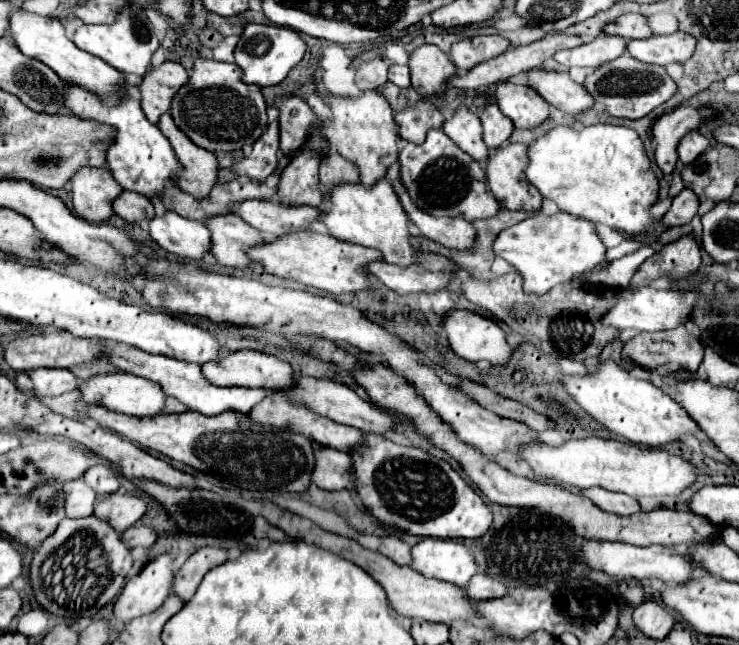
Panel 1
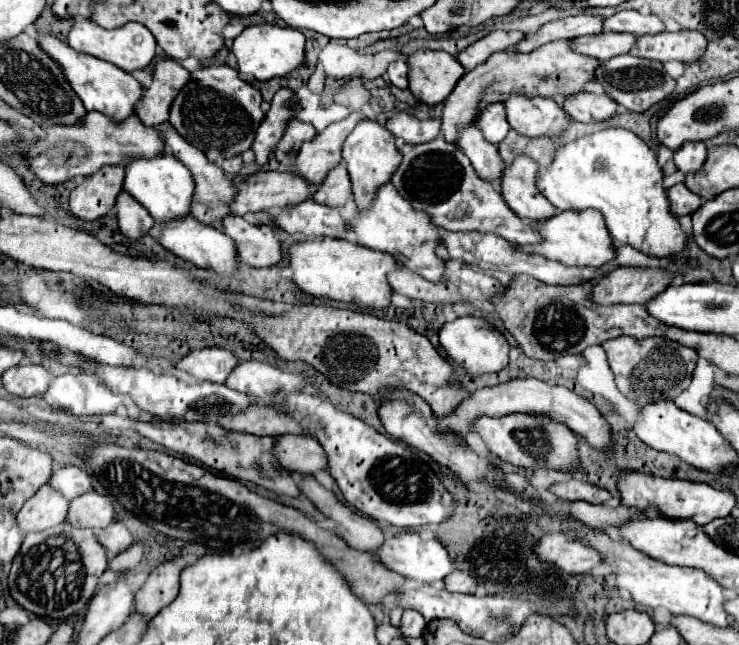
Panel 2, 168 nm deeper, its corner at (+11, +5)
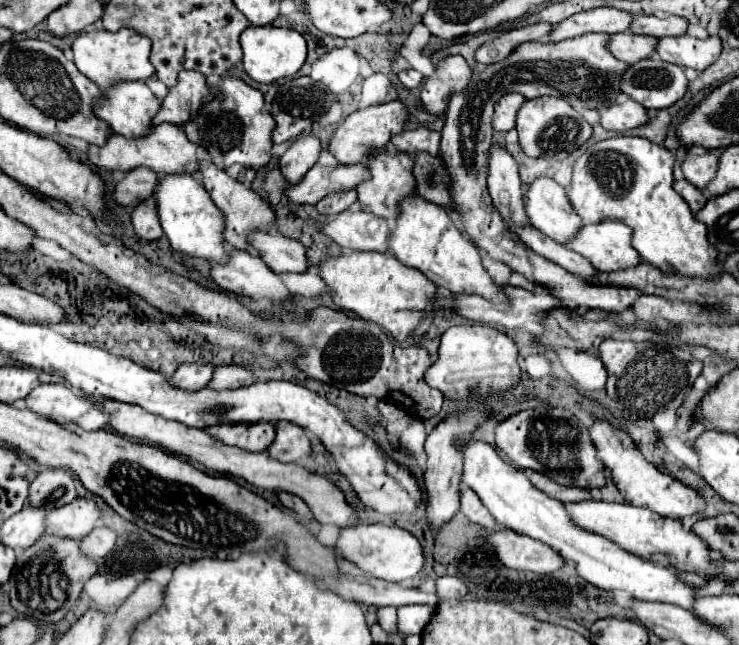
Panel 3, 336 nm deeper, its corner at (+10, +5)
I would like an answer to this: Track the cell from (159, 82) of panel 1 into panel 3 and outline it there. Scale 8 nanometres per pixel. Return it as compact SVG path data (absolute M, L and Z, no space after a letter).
M180 71L178 83L162 99L162 107L152 119L152 125L186 123L194 115L194 109L202 105L204 97L214 97L214 89L208 87L204 75L198 71Z

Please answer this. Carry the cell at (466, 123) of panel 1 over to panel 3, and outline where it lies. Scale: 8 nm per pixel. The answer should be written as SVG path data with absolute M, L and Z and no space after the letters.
M492 145L488 151L488 191L500 213L514 213L514 221L526 221L526 213L522 209L524 189L516 161L498 145Z

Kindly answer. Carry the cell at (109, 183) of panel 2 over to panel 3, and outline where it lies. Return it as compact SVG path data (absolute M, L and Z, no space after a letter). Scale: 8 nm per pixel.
M146 167L128 171L128 173L124 173L122 181L114 183L112 201L118 205L124 205L124 207L134 207L134 205L138 205L138 201L144 201L146 197L150 197L156 179L158 179L156 173Z

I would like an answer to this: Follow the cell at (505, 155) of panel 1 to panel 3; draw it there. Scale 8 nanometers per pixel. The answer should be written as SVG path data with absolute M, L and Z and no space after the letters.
M538 177L526 187L524 207L530 223L558 243L572 237L582 225L580 217L566 201L564 187L550 177Z

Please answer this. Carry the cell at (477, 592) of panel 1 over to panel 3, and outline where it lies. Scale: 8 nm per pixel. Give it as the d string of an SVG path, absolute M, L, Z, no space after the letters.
M440 577L436 581L438 597L442 599L462 599L468 593L468 585L458 577Z

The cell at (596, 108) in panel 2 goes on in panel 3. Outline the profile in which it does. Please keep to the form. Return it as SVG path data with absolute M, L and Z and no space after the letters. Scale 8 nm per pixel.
M628 99L626 103L610 103L600 113L600 121L604 129L612 131L628 131L640 127L648 121L648 113L636 101Z

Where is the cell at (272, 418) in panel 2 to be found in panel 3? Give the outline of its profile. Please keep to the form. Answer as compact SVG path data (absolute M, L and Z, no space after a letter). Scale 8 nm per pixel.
M226 423L212 425L206 429L212 437L226 445L234 445L246 451L264 451L276 437L276 427L272 423Z

